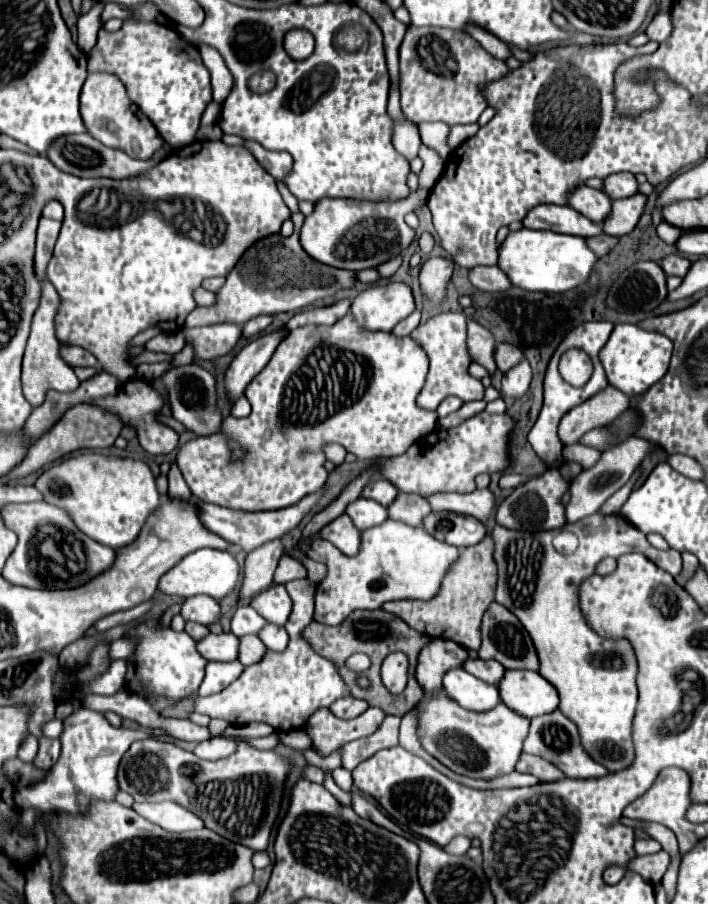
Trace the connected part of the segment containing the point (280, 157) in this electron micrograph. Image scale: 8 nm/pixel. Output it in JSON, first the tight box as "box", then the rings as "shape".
{"box":[245,142,291,180],"shape":[[[245,142],[245,146],[253,152],[253,156],[257,158],[257,162],[277,180],[287,176],[287,172],[291,170],[291,156],[287,152],[271,152],[265,150],[261,144],[257,142]]]}

